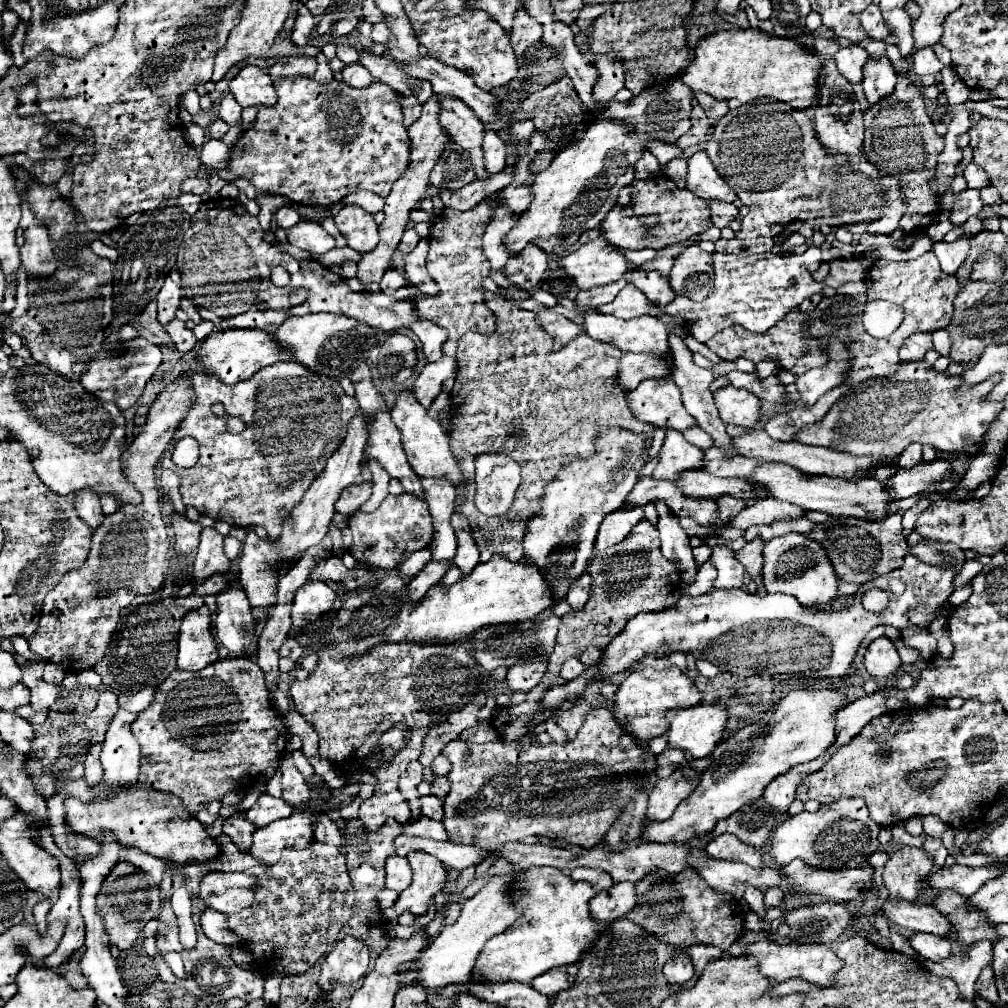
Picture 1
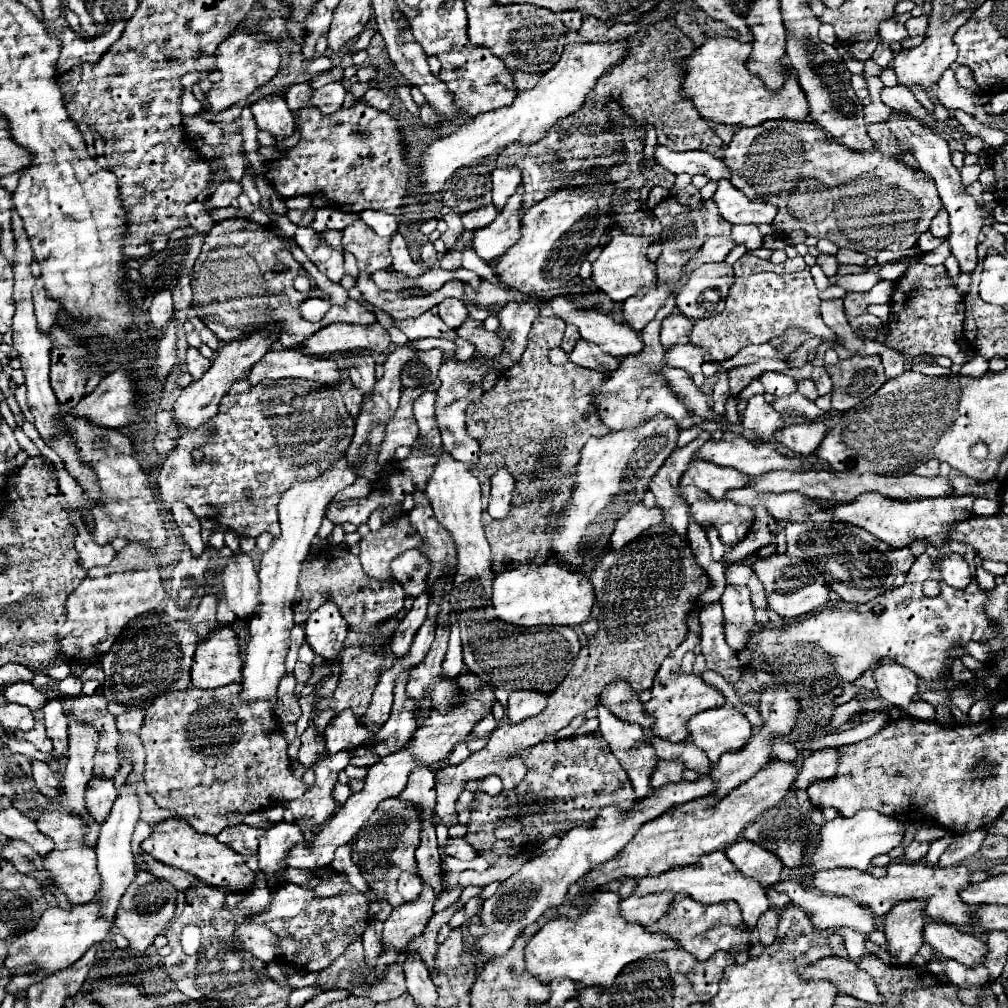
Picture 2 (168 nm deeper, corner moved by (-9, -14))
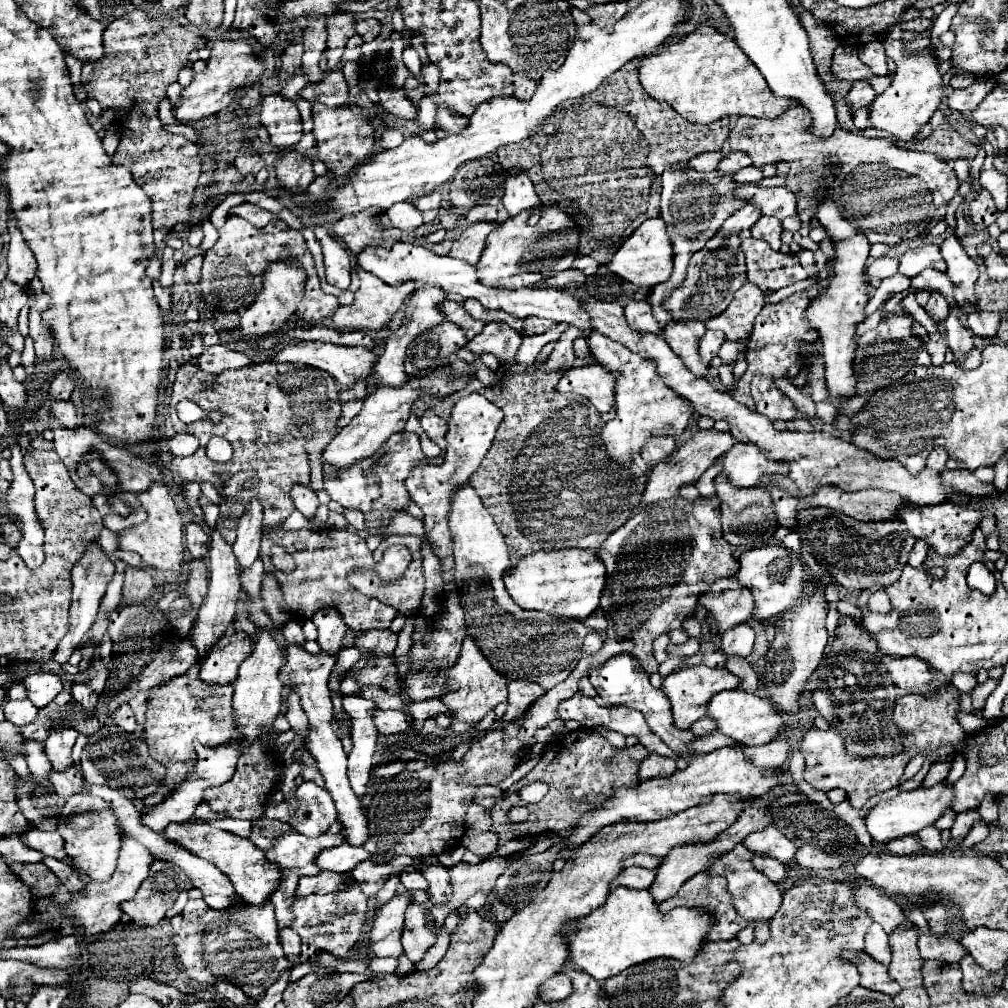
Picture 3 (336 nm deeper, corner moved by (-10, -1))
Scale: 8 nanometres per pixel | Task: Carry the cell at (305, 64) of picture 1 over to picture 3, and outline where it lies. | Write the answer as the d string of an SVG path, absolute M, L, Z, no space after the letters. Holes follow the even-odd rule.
M298 99L296 105L298 105L298 111L300 111L300 115L302 115L304 133L310 133L312 127L314 127L314 125L312 125L312 105L310 105L308 101L304 101L304 99Z

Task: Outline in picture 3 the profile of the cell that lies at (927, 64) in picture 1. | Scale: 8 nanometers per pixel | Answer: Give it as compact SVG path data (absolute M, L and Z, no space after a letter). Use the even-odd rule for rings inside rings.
M994 79L974 81L966 89L954 89L946 103L954 111L974 111L978 107L978 103L982 103L982 99L994 89L994 85L996 85Z

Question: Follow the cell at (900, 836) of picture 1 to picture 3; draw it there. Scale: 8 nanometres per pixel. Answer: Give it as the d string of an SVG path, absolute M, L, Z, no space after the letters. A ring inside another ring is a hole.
M966 811L966 813L960 813L960 815L956 817L954 827L950 829L950 835L952 835L952 837L962 837L964 833L968 835L970 829L972 829L972 825L974 825L976 821L980 821L980 819L982 819L982 817L980 817L978 811Z

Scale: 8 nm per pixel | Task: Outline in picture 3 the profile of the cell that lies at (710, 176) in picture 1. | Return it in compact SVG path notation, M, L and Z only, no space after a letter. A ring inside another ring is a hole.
M744 183L736 189L738 197L744 197L748 203L762 207L762 215L774 215L778 219L798 215L796 195L786 187L764 189L756 183Z

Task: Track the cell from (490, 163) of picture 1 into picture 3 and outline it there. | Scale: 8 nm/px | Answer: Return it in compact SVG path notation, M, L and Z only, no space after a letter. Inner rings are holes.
M508 173L506 175L506 187L504 187L504 197L502 197L504 209L514 215L524 209L528 209L532 215L528 223L538 223L540 213L542 213L542 201L536 195L534 183L530 181L528 173Z

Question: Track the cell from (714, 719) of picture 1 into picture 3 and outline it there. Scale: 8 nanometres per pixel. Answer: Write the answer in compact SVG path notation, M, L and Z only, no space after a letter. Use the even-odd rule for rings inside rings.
M742 689L734 691L722 691L712 697L708 705L710 717L718 723L718 731L728 735L732 741L740 745L764 745L774 741L784 729L786 729L786 719L784 715L766 699L754 693L746 693Z

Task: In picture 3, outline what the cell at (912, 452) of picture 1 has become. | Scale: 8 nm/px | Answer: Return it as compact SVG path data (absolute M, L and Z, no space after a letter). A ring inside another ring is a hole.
M936 447L936 449L934 449L930 455L928 455L926 467L936 469L936 471L944 471L944 469L946 469L946 461L948 461L948 453L946 453L946 449Z

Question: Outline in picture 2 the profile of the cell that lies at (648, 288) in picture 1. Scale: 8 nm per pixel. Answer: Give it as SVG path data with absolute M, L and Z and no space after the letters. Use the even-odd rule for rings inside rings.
M681 312L669 314L661 324L663 348L671 348L675 344L687 344L691 328L693 328L693 322L687 316L681 316Z

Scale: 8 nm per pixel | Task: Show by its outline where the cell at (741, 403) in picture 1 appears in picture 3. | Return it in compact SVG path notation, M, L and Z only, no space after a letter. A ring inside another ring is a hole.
M754 377L752 399L758 407L758 413L766 415L770 421L790 421L798 415L794 403L776 387L772 377Z

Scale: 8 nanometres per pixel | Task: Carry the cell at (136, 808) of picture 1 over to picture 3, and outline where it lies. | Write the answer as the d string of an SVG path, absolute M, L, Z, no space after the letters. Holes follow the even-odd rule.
M196 821L172 823L170 827L166 827L164 835L174 843L182 845L186 851L214 863L232 881L236 893L250 905L266 903L274 893L274 887L278 887L278 867L274 867L274 863L266 859L266 853L258 849L250 839L242 839L234 833L216 829L210 823L196 823Z

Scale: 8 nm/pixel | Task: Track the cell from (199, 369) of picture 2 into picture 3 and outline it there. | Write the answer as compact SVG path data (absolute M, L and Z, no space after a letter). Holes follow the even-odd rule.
M214 345L206 347L206 351L198 357L198 367L206 373L222 373L226 369L238 369L254 365L250 357L238 351L230 351L226 345Z

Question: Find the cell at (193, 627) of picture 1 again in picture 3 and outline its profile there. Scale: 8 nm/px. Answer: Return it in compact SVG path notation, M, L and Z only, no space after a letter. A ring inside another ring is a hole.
M246 633L224 635L212 651L200 661L200 679L204 683L228 685L236 679L236 671L240 663L250 655L252 641Z

